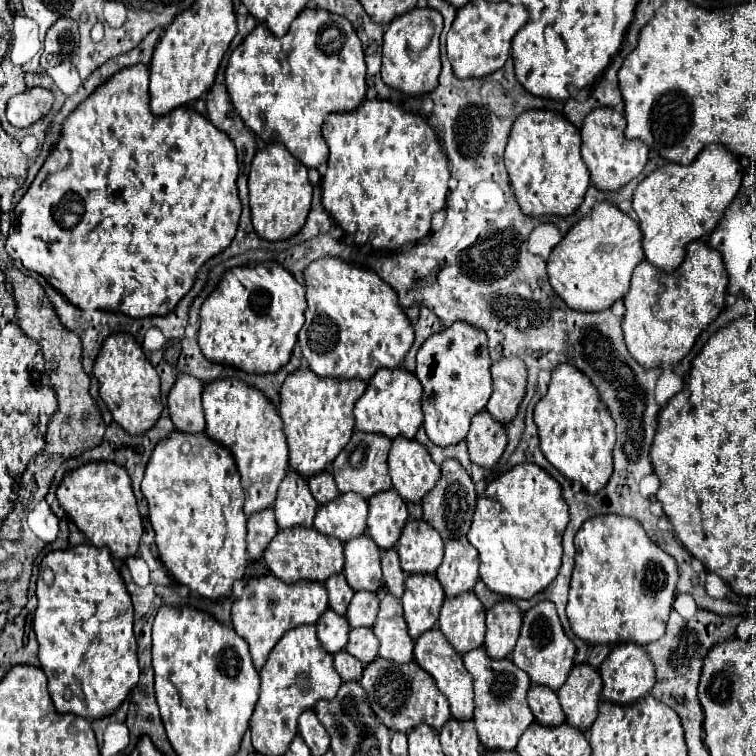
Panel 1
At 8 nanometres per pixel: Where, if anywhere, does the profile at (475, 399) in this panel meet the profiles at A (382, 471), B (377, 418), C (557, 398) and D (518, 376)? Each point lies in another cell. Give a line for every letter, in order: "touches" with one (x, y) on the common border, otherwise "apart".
A: apart
B: touches (422, 396)
C: apart
D: touches (491, 384)

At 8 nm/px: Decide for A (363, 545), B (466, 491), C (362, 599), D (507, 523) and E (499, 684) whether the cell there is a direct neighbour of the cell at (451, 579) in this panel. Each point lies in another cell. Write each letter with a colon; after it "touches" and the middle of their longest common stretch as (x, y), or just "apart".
A: apart
B: touches (456, 539)
C: apart
D: touches (477, 556)
E: apart

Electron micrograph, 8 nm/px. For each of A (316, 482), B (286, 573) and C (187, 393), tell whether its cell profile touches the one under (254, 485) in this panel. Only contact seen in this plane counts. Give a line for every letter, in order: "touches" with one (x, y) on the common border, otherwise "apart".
A: apart
B: apart
C: touches (203, 408)

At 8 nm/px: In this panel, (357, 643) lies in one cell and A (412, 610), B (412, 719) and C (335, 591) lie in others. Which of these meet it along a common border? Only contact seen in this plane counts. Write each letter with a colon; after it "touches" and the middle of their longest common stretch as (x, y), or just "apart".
A: apart
B: touches (371, 661)
C: apart

